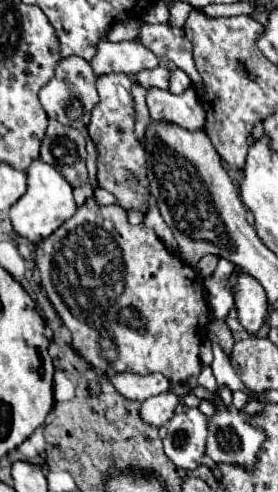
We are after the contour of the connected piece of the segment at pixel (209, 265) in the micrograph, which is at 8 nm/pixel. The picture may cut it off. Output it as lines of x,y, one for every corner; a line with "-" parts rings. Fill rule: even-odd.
203,256
203,258
199,260
199,264
197,264
201,276
203,276
203,278
205,278
205,276
211,276
213,270
217,268
217,262
219,262
219,260
217,260
215,256

